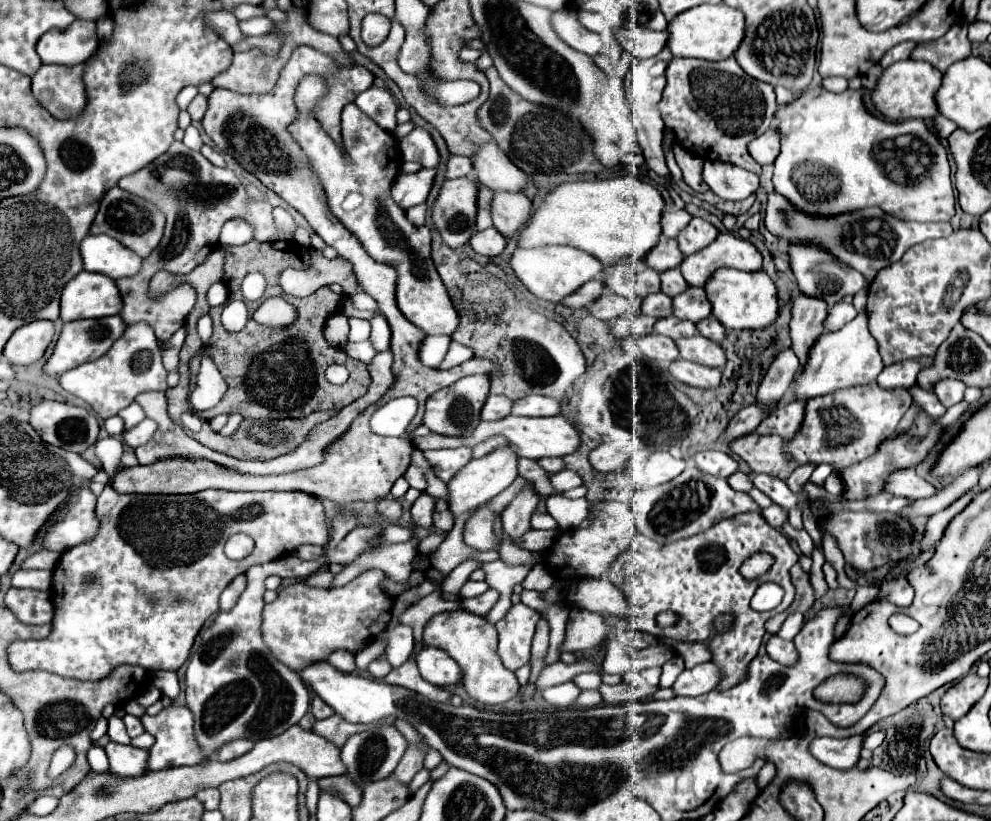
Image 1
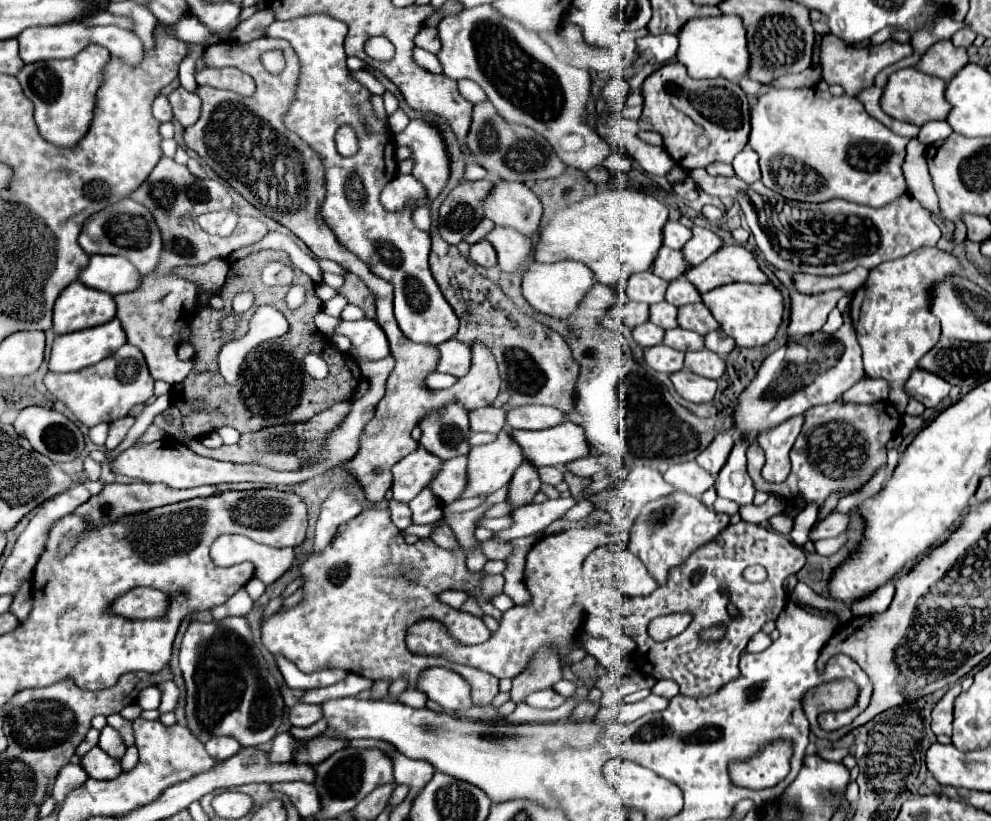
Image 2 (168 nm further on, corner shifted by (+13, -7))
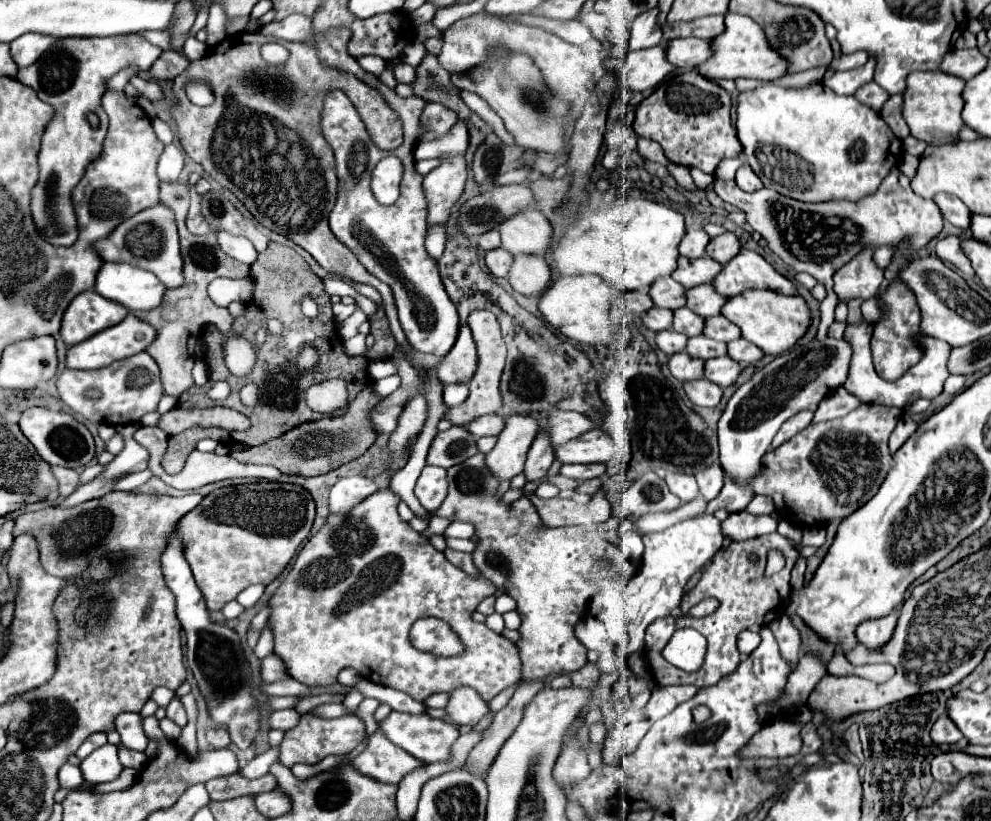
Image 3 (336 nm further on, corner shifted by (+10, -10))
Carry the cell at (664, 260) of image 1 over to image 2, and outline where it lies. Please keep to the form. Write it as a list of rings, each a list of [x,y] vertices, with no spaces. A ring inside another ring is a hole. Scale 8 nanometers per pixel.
[[[666,246],[660,248],[656,260],[654,260],[654,266],[652,266],[652,272],[668,282],[672,282],[674,278],[682,276],[686,270],[690,268],[690,264],[686,262],[686,258],[682,256],[682,252],[676,252],[676,250],[670,250]]]

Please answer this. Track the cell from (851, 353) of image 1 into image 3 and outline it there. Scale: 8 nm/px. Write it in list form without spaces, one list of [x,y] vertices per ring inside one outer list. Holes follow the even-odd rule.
[[[827,337],[823,341],[815,339],[805,345],[795,345],[755,371],[729,399],[719,419],[719,461],[727,477],[749,483],[761,469],[761,457],[769,451],[779,427],[799,411],[815,411],[833,389],[845,385],[851,357],[853,349],[849,341]]]

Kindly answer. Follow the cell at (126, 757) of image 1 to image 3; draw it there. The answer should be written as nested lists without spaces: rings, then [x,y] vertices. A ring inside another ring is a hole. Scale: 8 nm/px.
[[[109,743],[95,749],[87,759],[81,761],[79,767],[83,771],[85,781],[91,783],[91,785],[113,781],[123,771],[123,767],[119,763],[119,757],[117,757],[117,747],[109,745]]]

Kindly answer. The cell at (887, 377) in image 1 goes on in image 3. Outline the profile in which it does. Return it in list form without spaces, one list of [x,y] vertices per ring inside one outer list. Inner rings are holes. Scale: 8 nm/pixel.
[[[845,387],[833,389],[833,393],[829,393],[829,397],[825,397],[825,401],[821,401],[821,405],[817,407],[813,423],[845,417],[847,413],[851,413],[859,405],[861,405],[861,401],[855,395],[851,395]]]

